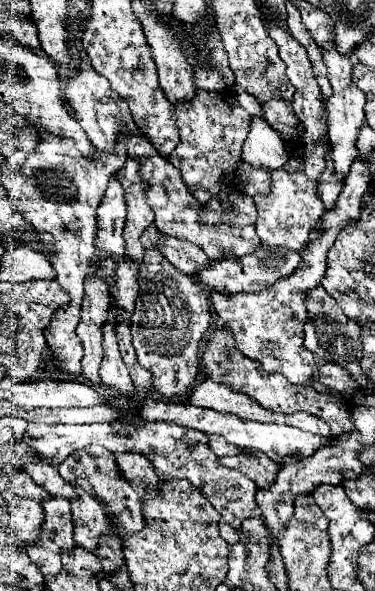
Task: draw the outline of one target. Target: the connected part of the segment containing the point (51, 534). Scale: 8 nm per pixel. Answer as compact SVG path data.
M51 497L43 501L43 523L41 537L35 551L29 551L35 565L39 565L43 575L55 575L61 567L61 551L75 545L73 525L71 525L71 505L67 499Z

